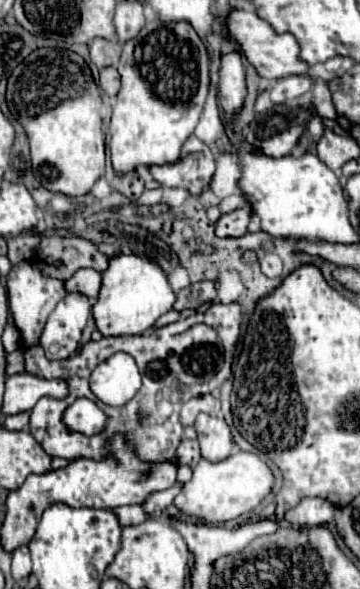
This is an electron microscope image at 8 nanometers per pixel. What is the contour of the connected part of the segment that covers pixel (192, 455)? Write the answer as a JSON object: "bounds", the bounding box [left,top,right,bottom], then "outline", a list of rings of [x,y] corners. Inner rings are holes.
{"bounds":[174,439,202,467],"outline":[[[184,439],[176,451],[176,457],[174,459],[180,459],[180,465],[190,465],[190,467],[196,467],[198,461],[202,459],[200,455],[200,447],[196,441],[188,441]]]}

